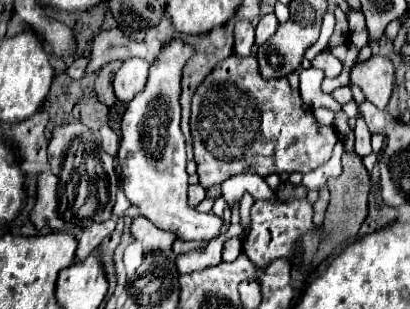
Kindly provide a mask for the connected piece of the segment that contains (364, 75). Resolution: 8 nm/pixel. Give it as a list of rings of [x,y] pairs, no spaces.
[[[372,55],[366,63],[354,65],[350,71],[350,81],[360,85],[366,99],[378,109],[386,109],[394,79],[394,63],[382,55]]]

